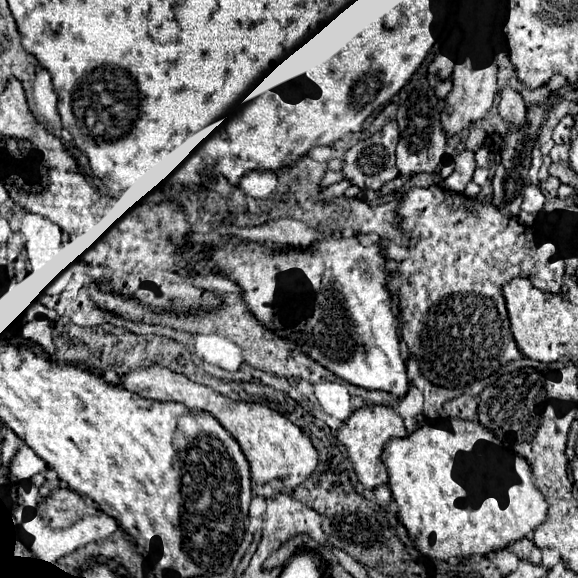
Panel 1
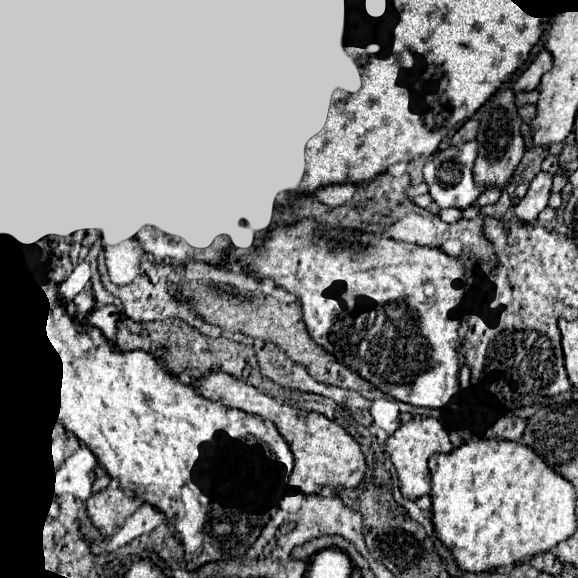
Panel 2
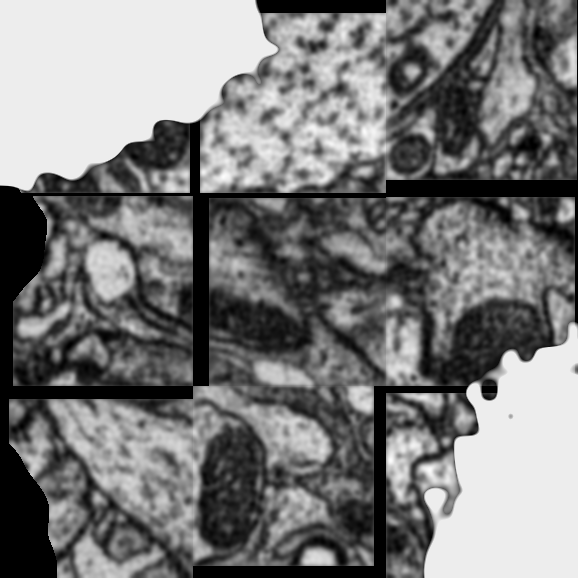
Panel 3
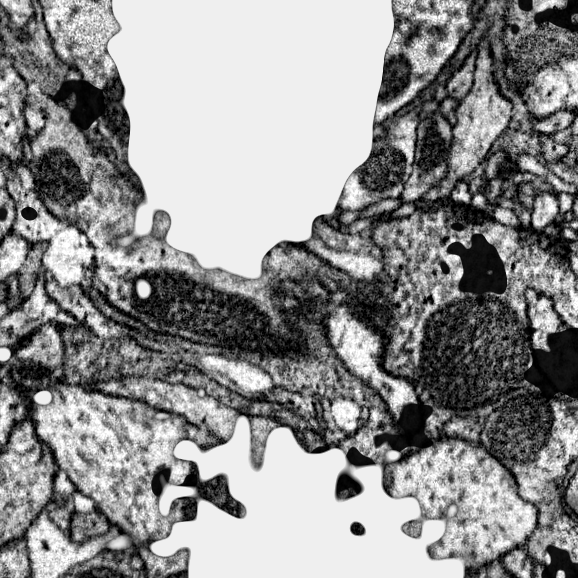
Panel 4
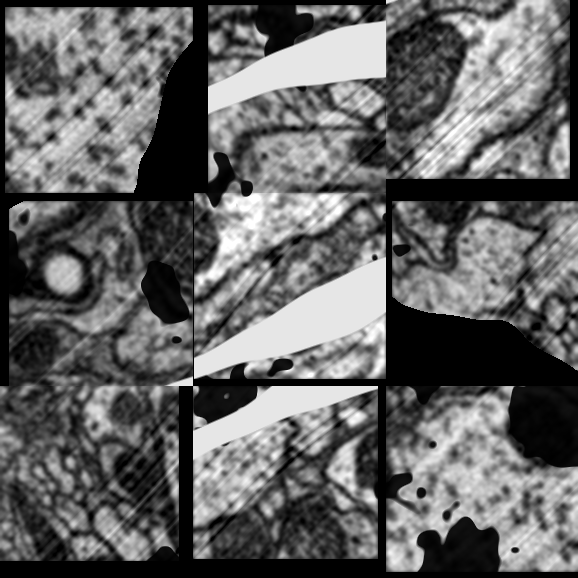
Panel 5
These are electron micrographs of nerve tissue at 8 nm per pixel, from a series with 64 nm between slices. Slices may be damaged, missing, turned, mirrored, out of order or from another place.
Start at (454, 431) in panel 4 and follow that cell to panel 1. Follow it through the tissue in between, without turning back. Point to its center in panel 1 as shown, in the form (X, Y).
(464, 406)

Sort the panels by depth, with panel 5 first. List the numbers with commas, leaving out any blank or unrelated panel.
5, 2, 1, 3, 4

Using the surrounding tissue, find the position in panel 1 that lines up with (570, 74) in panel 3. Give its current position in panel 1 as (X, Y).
(527, 77)

